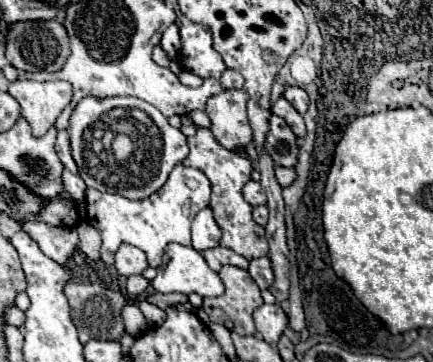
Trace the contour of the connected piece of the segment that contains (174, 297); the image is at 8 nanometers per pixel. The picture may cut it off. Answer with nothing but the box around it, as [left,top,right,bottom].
[146,292,188,310]

